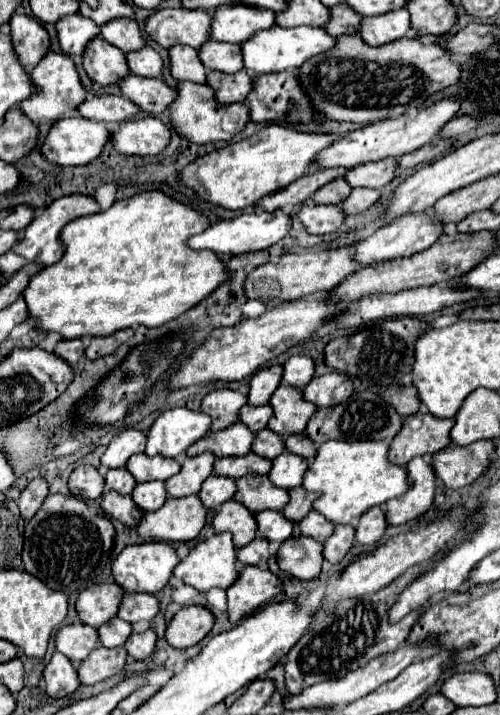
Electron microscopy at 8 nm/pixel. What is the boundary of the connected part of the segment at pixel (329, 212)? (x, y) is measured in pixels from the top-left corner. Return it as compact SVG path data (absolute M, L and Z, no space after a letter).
M305 202L297 216L309 234L333 234L343 222L339 206L317 206L311 202Z

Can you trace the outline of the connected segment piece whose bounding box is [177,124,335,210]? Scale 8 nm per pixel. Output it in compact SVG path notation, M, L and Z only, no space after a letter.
M269 124L267 128L259 130L257 134L253 134L251 138L245 138L241 142L235 142L235 144L229 144L225 146L223 150L219 152L211 152L211 154L205 154L201 158L197 158L195 162L187 164L179 174L177 178L195 190L195 194L201 198L201 200L207 200L211 204L217 204L225 210L243 210L245 206L253 206L257 200L261 200L263 196L271 194L271 192L277 192L281 188L285 188L287 184L295 182L297 178L305 176L311 168L313 168L313 160L315 156L327 148L329 144L333 144L335 136L329 136L329 134L305 134L305 132L297 132L293 128L285 128L281 124Z

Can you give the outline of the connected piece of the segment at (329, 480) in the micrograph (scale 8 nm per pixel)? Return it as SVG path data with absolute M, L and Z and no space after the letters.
M385 440L325 442L317 450L317 456L311 460L303 478L303 488L309 492L321 492L321 498L315 500L313 508L335 524L353 524L365 510L385 504L387 500L407 492L407 468L391 464L387 460L387 450L389 442Z

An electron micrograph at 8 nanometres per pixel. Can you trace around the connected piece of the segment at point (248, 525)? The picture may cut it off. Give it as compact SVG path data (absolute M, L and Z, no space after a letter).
M229 500L219 508L213 518L213 528L215 532L231 532L235 548L243 548L257 536L255 514L235 500Z

